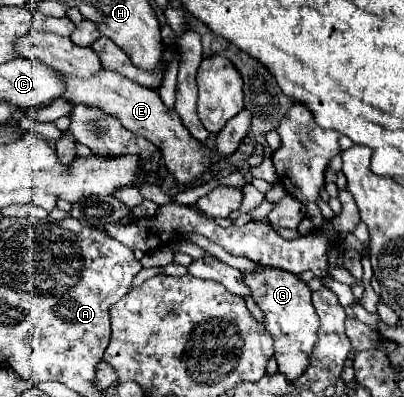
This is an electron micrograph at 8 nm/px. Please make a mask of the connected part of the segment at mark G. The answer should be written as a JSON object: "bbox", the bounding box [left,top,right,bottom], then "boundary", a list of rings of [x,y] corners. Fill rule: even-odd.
{"bbox":[244,268,318,380],"boundary":[[[264,268],[256,272],[244,272],[246,286],[258,308],[264,314],[264,328],[274,338],[274,356],[278,362],[278,370],[288,378],[296,380],[308,368],[308,352],[318,342],[318,314],[312,306],[312,290],[300,276],[280,270],[280,268]]]}

